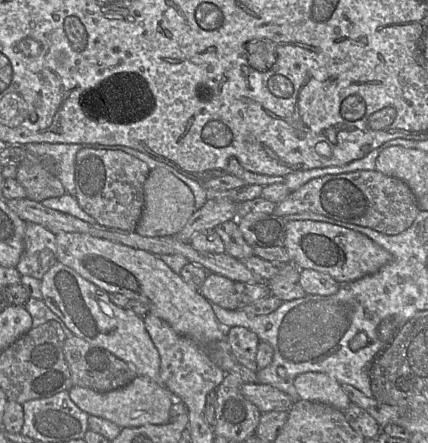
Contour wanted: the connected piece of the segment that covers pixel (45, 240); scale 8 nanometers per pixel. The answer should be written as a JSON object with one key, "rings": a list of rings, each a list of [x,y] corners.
{"rings":[[[26,222],[24,250],[16,266],[17,271],[41,280],[56,262],[55,234],[40,224]]]}

